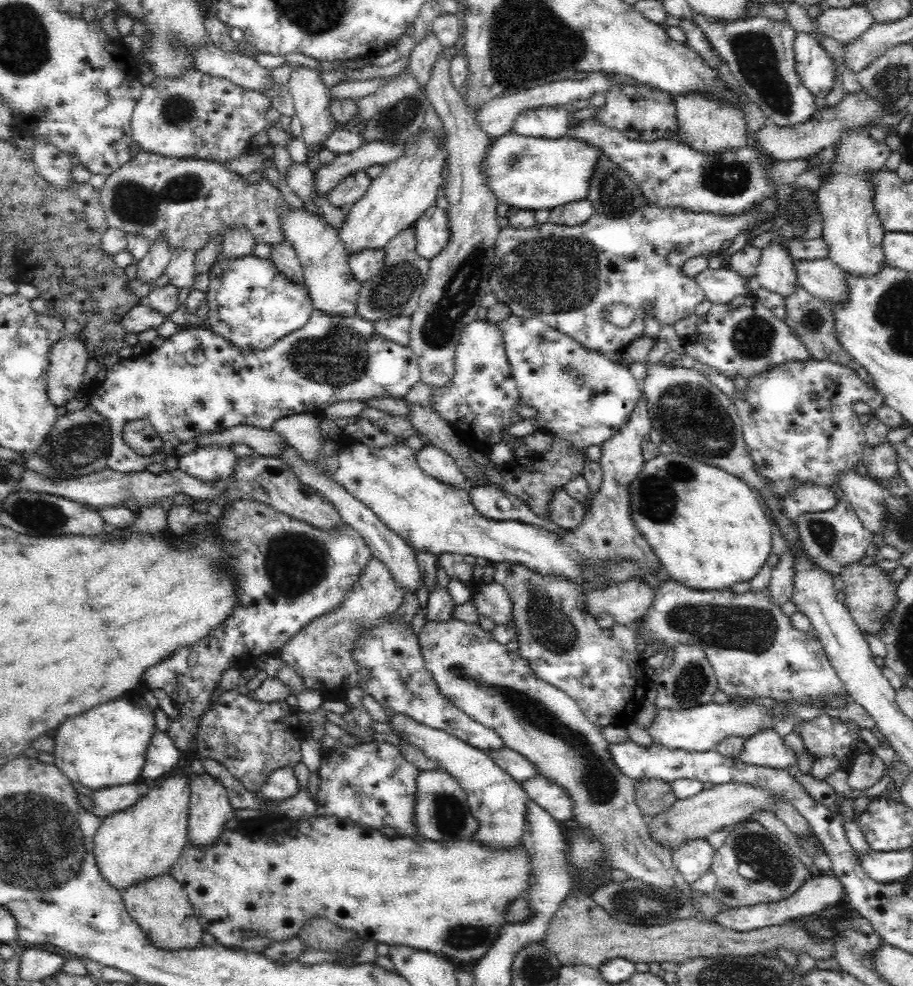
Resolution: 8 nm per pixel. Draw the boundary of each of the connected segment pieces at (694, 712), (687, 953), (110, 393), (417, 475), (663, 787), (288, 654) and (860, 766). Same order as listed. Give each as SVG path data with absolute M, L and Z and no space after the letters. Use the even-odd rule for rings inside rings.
M713 701L690 706L690 708L657 708L653 721L646 728L654 745L671 748L671 750L686 750L706 752L713 750L720 740L727 736L740 736L745 740L758 732L758 726L766 720L764 706L744 706L734 708L730 704L716 704Z
M572 892L558 907L546 932L540 944L543 944L543 948L554 956L561 966L587 965L599 969L606 960L612 958L624 958L632 963L679 964L697 957L773 954L778 946L792 953L807 952L816 961L835 958L835 942L824 942L806 934L800 920L743 933L726 930L718 924L699 918L682 919L661 925L628 925L610 917L604 908L594 902L590 894Z
M314 309L308 322L302 328L294 330L290 334L280 338L274 342L272 346L264 348L264 350L246 350L243 352L239 346L231 344L225 338L216 334L212 329L190 328L183 331L176 332L169 336L160 346L148 348L144 353L133 356L129 359L123 359L121 363L111 366L107 369L105 378L102 382L98 382L90 392L89 406L97 410L111 426L111 449L108 458L108 469L120 473L134 473L145 471L147 467L154 463L166 463L170 455L174 453L174 448L177 444L188 442L192 438L197 437L198 434L214 433L216 430L226 430L238 424L253 426L259 429L270 430L273 424L281 418L293 414L317 414L323 413L332 404L338 404L345 400L356 400L358 402L366 402L372 399L379 399L380 397L392 397L393 399L404 398L410 388L416 386L421 381L421 374L419 371L418 359L414 351L408 346L402 346L398 342L390 341L380 336L374 328L373 323L368 322L366 319L355 316L329 316L319 309ZM137 419L145 419L151 422L155 432L161 438L162 447L158 453L151 455L137 456L130 451L129 446L124 442L122 430L127 422Z
M644 394L634 404L628 421L614 436L600 444L601 456L597 463L603 480L594 496L590 512L570 534L554 534L544 528L517 521L489 520L480 515L472 505L468 492L426 475L418 467L414 452L406 444L394 444L376 448L366 446L346 434L336 440L320 436L319 462L323 471L354 499L366 504L376 517L396 535L403 538L415 554L426 551L436 556L446 553L486 558L490 563L519 562L525 568L539 574L565 576L571 582L584 584L580 564L586 562L594 568L600 580L608 580L600 558L634 558L642 568L642 574L650 574L660 566L660 560L645 538L635 527L631 512L629 483L641 472L645 460L642 457L642 438L651 430L651 420Z
M640 778L634 786L635 803L645 817L664 812L677 801L671 783L659 778Z
M372 560L363 568L358 580L346 591L342 606L309 622L282 647L283 660L304 678L304 688L322 692L324 700L344 700L344 694L358 686L358 671L350 650L358 634L389 618L402 604L405 590L394 580L388 566L381 560Z
M858 753L848 770L847 783L851 790L860 792L868 790L877 782L880 782L882 775L886 774L886 765L878 756L870 753Z

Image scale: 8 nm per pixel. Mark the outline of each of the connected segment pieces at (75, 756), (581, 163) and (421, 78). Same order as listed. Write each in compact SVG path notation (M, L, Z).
M135 690L126 691L121 698L126 700L106 702L100 708L90 708L80 716L68 718L56 730L52 750L55 765L71 781L76 780L94 791L139 782L146 749L156 729L154 712Z
M506 134L490 142L483 160L483 176L491 192L500 203L506 202L514 210L552 210L557 206L587 199L589 182L603 151L571 135L558 139L525 138Z
M432 32L418 43L409 58L409 72L416 83L424 88L431 77L436 58L443 52L443 47Z

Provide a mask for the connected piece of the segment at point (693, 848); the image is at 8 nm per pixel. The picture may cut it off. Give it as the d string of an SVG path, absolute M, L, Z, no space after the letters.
M706 838L690 840L672 851L674 866L680 871L684 880L691 884L711 870L711 862L716 850Z

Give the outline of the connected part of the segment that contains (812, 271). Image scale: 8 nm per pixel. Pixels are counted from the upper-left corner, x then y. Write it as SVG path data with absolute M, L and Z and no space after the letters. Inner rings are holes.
M830 257L797 262L795 272L797 282L824 303L842 303L849 298L845 274Z

